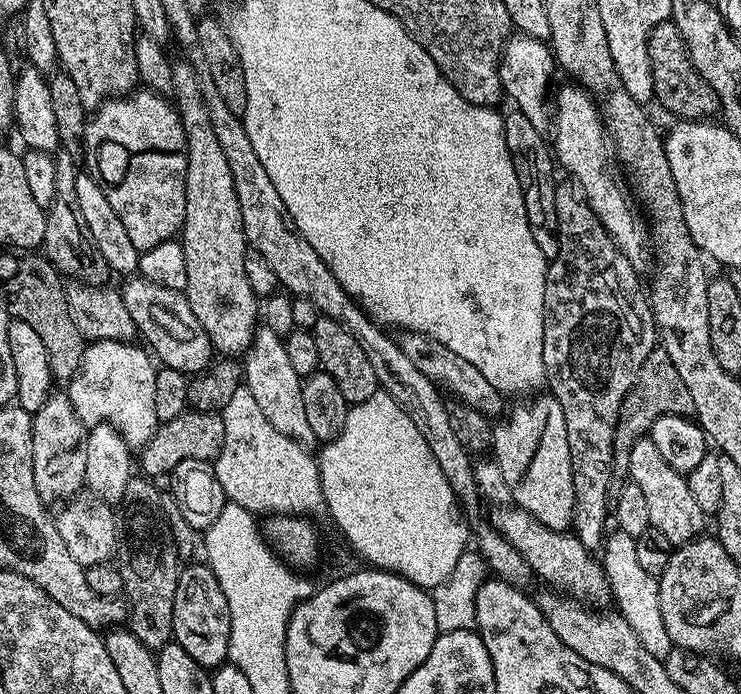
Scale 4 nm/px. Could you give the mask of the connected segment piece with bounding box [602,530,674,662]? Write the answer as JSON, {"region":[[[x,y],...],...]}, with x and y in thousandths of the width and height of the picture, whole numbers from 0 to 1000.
{"region":[[[835,764],[827,768],[827,772],[825,768],[812,784],[812,817],[825,847],[825,863],[837,875],[833,876],[834,886],[848,898],[850,908],[856,908],[866,931],[883,944],[883,948],[895,954],[910,929],[899,911],[899,896],[893,896],[889,834],[866,821],[861,810],[858,774]]]}

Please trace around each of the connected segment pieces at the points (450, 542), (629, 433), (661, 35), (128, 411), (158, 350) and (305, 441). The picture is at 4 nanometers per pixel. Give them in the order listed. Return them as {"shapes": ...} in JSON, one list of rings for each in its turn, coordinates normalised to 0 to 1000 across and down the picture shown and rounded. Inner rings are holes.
{"shapes":[[[[524,573],[518,579],[520,582],[502,579],[476,582],[471,586],[467,608],[462,614],[457,631],[441,635],[430,647],[430,651],[433,651],[432,657],[429,651],[429,703],[440,718],[447,719],[447,736],[451,736],[455,758],[463,767],[464,777],[472,785],[475,795],[484,798],[493,808],[497,805],[502,811],[498,814],[506,816],[509,820],[533,824],[545,830],[555,841],[561,841],[574,850],[582,850],[596,839],[602,839],[602,833],[607,833],[613,816],[618,816],[618,804],[623,804],[623,798],[633,788],[632,761],[621,751],[621,744],[615,739],[615,735],[618,736],[617,718],[603,697],[596,677],[592,676],[591,666],[587,664],[584,654],[580,651],[575,633],[564,622],[564,615],[559,614],[559,608],[551,599],[537,597],[533,578]]],[[[893,499],[879,503],[874,514],[866,522],[853,559],[842,566],[842,578],[834,591],[834,608],[829,620],[829,643],[826,644],[826,666],[842,663],[850,666],[850,648],[856,637],[870,633],[879,624],[883,608],[895,599],[938,601],[937,572],[930,559],[920,550],[910,522],[904,522],[904,510]]],[[[906,27],[884,36],[873,55],[876,89],[881,110],[884,143],[901,161],[908,161],[918,173],[942,173],[961,170],[974,153],[973,140],[964,131],[957,117],[950,115],[937,101],[934,86],[928,81],[928,69],[923,65],[915,37]]],[[[165,490],[123,491],[115,500],[108,517],[108,535],[89,553],[92,578],[100,585],[111,610],[115,614],[150,611],[151,615],[161,620],[162,628],[178,648],[193,647],[204,635],[213,617],[213,607],[208,597],[208,545],[212,526],[208,523],[206,514],[193,500],[190,501],[184,497],[184,493]]],[[[181,398],[174,403],[177,405],[163,419],[170,448],[178,457],[188,486],[190,488],[193,486],[200,493],[198,500],[212,520],[220,529],[238,532],[252,542],[274,536],[289,513],[289,503],[282,493],[281,483],[260,468],[254,470],[232,448],[208,435],[221,427],[220,416],[190,398]]],[[[352,471],[344,480],[332,517],[335,520],[327,524],[327,542],[337,568],[343,568],[348,586],[354,589],[354,597],[359,597],[359,608],[364,608],[375,625],[386,625],[386,631],[406,646],[425,647],[429,635],[424,631],[424,620],[418,620],[418,607],[413,604],[413,591],[408,586],[408,545],[397,539],[397,527],[391,527],[391,516],[386,516],[382,488],[370,481],[370,476]]]]}

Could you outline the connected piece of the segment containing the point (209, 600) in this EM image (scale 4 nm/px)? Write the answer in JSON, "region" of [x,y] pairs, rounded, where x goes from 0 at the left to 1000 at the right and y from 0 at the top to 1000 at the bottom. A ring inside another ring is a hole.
{"region":[[[279,811],[244,817],[232,880],[233,924],[246,931],[269,961],[278,965],[298,961],[308,944],[312,895],[305,856],[300,856],[300,844]]]}

